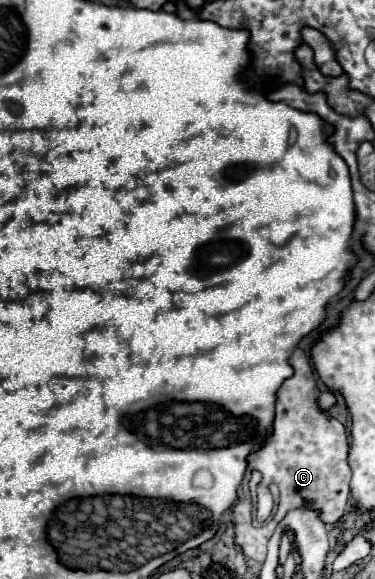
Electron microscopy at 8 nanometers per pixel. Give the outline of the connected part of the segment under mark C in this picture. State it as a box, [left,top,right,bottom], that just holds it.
[249,349,351,525]

